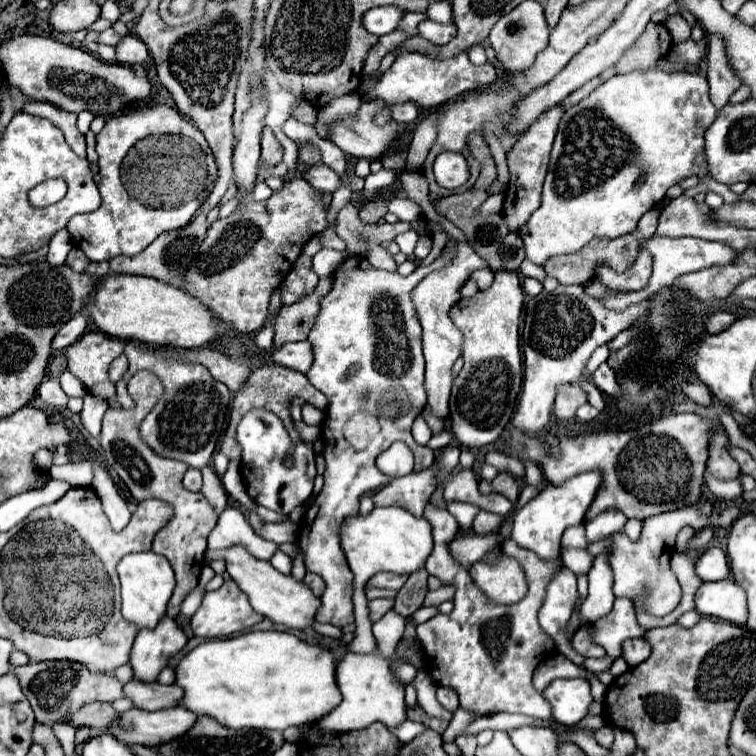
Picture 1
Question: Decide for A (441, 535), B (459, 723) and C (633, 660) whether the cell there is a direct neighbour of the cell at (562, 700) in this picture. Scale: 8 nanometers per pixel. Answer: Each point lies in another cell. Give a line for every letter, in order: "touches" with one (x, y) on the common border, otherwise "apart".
A: touches (549, 703)
B: apart
C: apart

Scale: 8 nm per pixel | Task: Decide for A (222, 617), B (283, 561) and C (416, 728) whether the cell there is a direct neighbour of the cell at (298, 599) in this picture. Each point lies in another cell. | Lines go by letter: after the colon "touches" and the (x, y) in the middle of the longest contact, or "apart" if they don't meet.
A: touches (247, 598)
B: touches (277, 569)
C: apart

